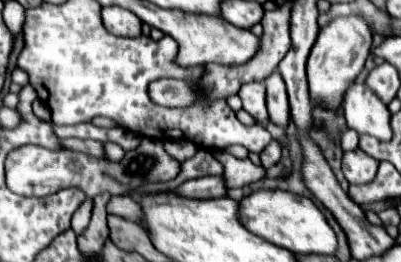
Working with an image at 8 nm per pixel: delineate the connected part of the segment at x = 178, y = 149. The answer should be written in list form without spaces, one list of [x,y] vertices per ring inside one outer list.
[[[164,140],[162,144],[164,144],[164,150],[166,150],[172,158],[176,158],[178,162],[184,162],[186,158],[194,156],[196,150],[198,150],[198,146],[192,144],[192,142],[188,142],[188,140]]]

